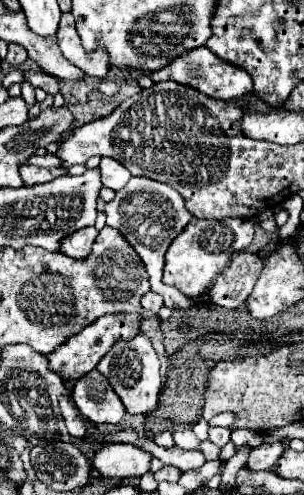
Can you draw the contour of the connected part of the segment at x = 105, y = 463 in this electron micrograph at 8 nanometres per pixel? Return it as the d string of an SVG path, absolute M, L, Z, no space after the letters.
M110 443L98 449L98 455L94 455L92 465L102 477L128 479L142 477L146 471L150 471L150 459L152 455L134 445Z

